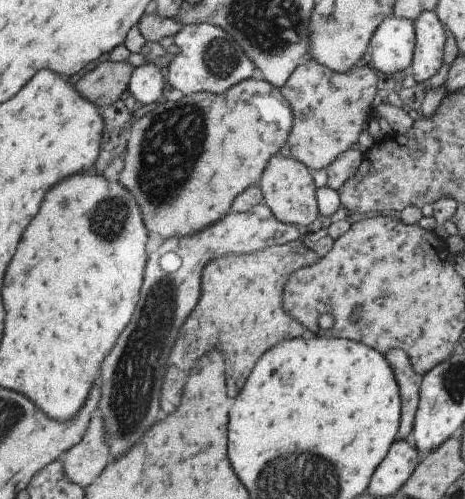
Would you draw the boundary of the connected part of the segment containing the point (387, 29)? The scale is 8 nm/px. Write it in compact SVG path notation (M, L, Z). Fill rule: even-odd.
M390 16L380 24L371 41L371 63L376 71L396 75L412 67L416 49L416 23Z

